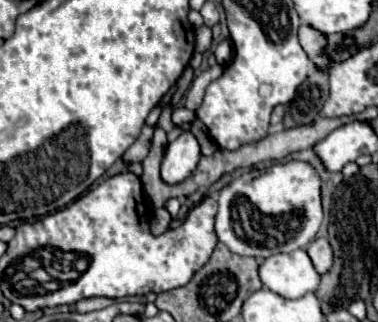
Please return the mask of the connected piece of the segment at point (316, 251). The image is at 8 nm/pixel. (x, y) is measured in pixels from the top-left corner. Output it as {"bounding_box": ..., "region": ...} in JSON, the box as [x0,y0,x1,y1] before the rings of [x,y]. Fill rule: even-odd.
{"bounding_box":[306,239,332,273],"region":[[[314,239],[308,245],[306,253],[310,255],[318,273],[326,273],[332,267],[332,249],[330,249],[328,239]]]}

